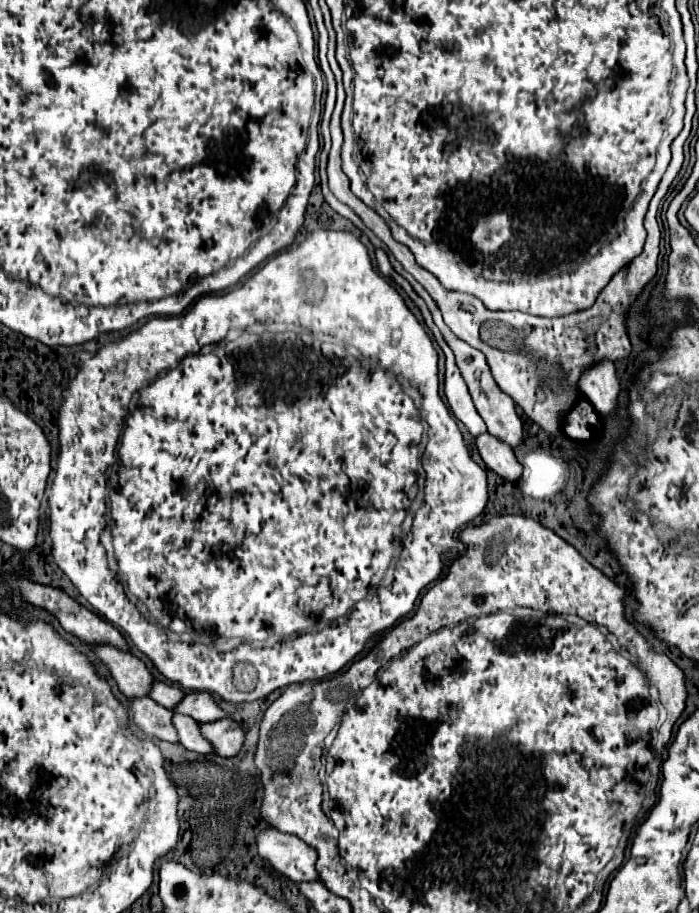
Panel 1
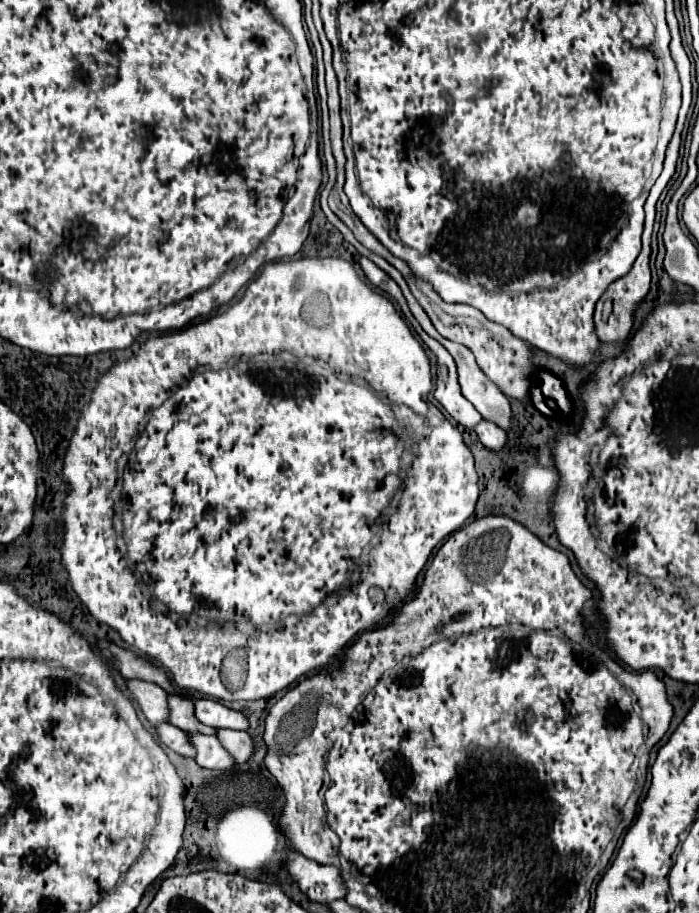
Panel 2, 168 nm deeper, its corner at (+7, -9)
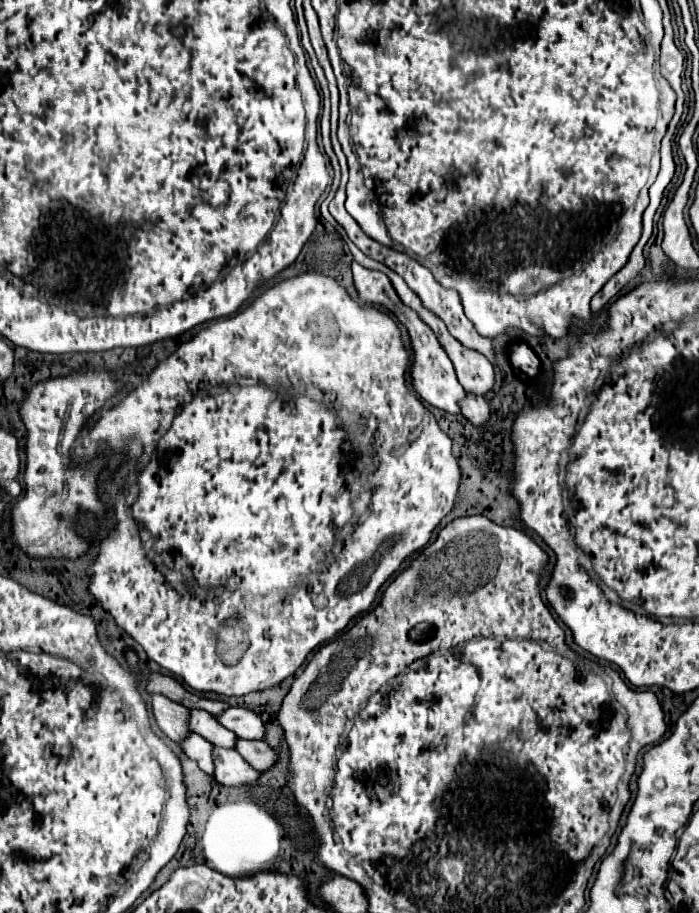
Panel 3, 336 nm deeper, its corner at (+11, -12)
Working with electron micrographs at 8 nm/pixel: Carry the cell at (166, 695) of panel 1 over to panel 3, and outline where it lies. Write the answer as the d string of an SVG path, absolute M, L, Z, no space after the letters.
M190 710L190 730L216 746L232 748L236 742L236 736L224 726L216 724L216 718L204 710Z

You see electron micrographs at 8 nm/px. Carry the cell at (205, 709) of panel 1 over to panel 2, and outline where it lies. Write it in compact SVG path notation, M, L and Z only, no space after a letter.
M194 699L194 705L196 705L196 717L204 725L216 729L242 729L242 731L248 731L250 727L250 721L242 711L228 709L216 699Z

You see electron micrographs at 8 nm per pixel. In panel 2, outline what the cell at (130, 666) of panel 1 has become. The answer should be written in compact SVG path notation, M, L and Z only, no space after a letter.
M134 679L128 681L128 691L152 725L168 723L168 693L162 687Z

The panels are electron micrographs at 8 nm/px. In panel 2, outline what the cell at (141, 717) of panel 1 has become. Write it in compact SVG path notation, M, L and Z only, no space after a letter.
M156 725L158 729L158 735L160 735L160 741L164 745L168 745L172 751L184 755L184 757L196 757L196 749L194 745L190 743L190 737L186 731L174 727L174 725Z

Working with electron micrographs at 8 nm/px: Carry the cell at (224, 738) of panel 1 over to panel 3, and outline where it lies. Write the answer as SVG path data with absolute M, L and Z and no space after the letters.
M236 740L236 752L258 772L268 770L276 762L276 752L264 740Z

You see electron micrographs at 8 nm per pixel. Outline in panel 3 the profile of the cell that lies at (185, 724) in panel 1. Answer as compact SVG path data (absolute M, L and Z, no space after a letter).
M214 746L214 778L226 786L250 784L260 776L236 750Z

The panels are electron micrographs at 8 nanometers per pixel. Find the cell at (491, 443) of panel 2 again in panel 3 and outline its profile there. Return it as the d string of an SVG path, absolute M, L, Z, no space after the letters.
M468 394L462 400L462 416L476 428L486 426L486 420L490 420L490 404L482 396Z

